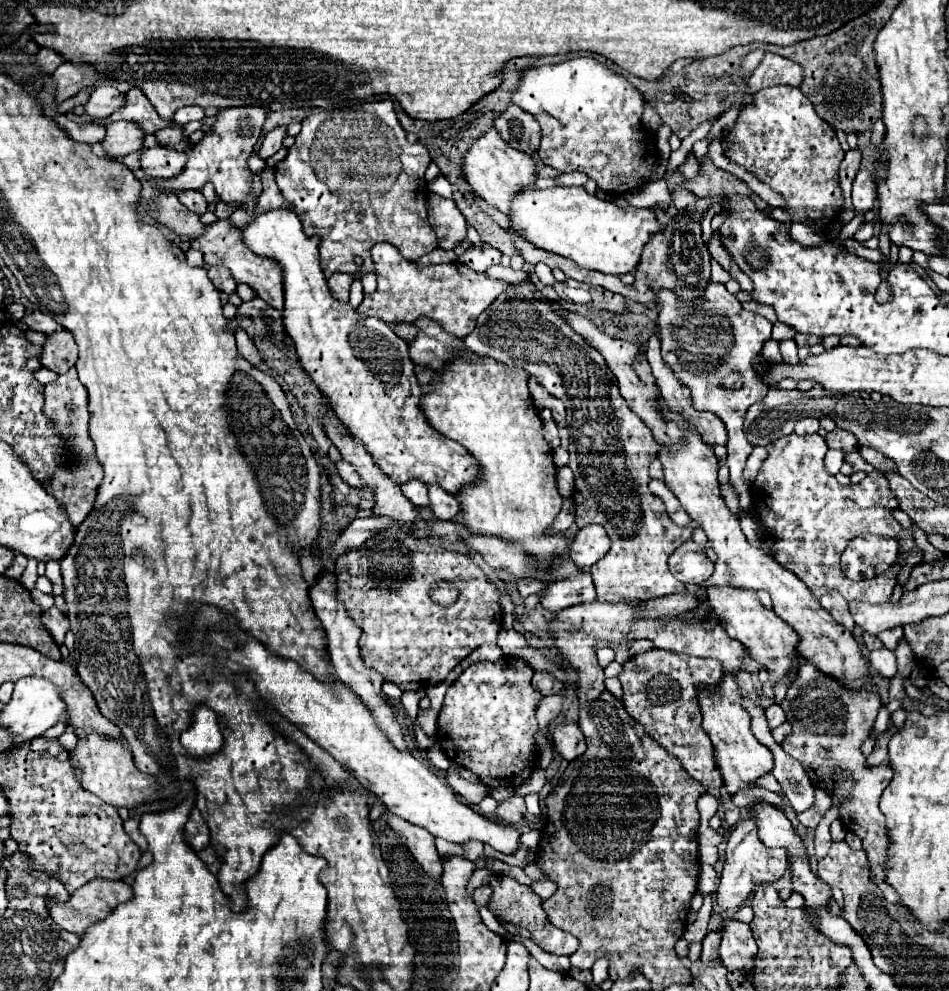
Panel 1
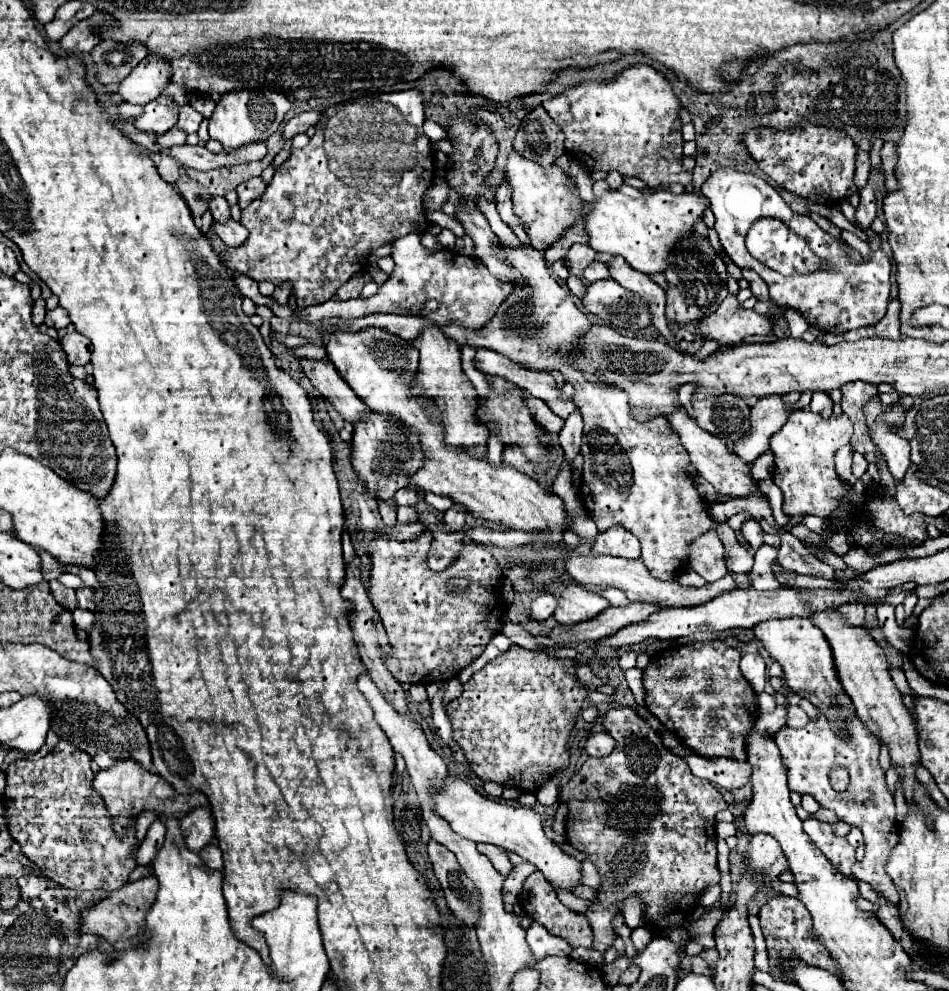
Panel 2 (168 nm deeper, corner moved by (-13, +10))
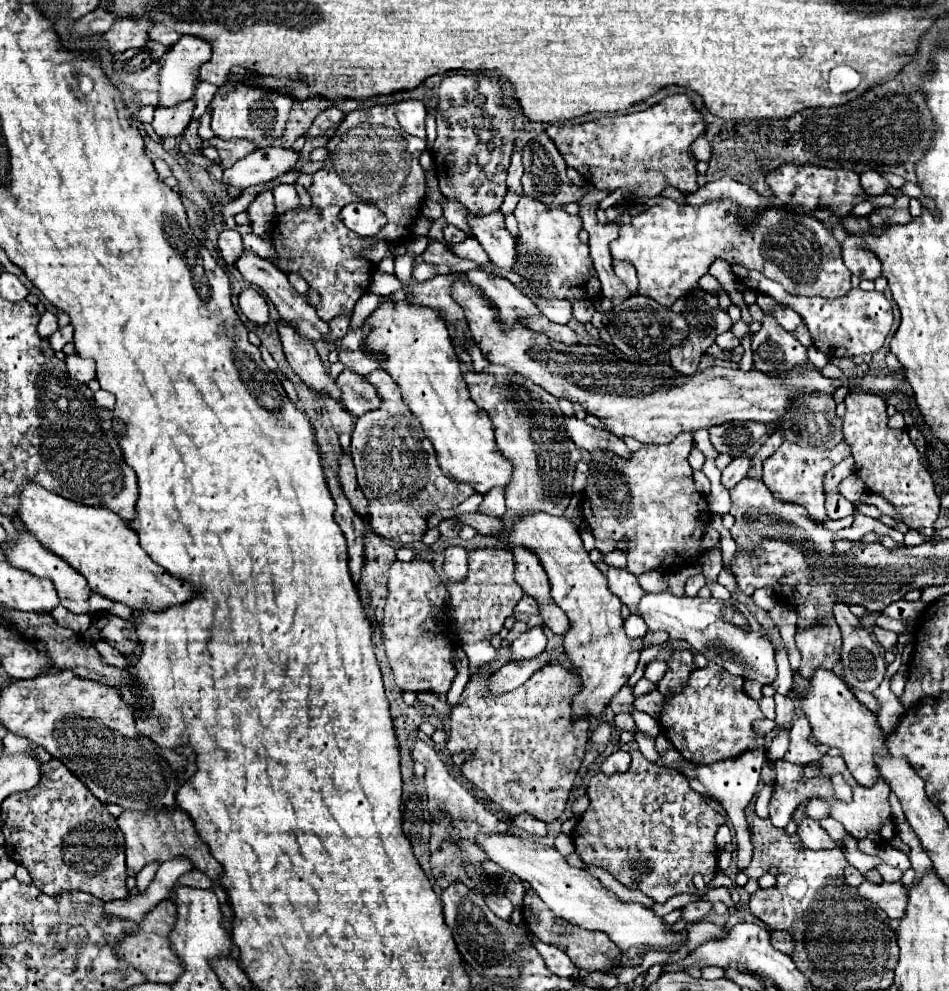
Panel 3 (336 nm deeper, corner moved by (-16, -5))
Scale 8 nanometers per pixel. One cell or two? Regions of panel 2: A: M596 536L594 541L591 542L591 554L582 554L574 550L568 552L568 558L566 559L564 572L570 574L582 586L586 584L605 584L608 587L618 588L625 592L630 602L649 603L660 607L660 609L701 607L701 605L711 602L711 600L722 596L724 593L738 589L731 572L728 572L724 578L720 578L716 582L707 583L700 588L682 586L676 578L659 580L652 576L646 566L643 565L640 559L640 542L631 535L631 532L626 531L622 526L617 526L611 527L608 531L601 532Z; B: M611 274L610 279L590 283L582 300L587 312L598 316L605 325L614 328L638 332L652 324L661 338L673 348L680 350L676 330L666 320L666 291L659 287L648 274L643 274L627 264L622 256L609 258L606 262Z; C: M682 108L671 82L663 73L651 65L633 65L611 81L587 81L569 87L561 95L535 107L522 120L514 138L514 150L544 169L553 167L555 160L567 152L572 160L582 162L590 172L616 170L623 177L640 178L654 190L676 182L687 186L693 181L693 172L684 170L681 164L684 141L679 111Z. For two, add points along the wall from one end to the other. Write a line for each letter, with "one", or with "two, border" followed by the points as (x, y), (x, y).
A: two, border (592, 553), (595, 555), (606, 554), (619, 558), (639, 559)
B: two, border (609, 279), (614, 279), (623, 287), (636, 292), (649, 305), (652, 323)
C: two, border (543, 105), (542, 108), (562, 131), (564, 135), (563, 144), (566, 151)

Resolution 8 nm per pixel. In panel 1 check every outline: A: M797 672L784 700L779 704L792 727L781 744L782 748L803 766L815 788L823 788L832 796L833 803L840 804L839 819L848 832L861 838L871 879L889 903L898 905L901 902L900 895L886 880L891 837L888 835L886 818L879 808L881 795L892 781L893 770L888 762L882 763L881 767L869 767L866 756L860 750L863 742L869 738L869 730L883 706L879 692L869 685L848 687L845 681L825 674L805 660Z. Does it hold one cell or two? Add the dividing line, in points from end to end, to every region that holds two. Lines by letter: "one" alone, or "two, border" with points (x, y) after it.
A: one

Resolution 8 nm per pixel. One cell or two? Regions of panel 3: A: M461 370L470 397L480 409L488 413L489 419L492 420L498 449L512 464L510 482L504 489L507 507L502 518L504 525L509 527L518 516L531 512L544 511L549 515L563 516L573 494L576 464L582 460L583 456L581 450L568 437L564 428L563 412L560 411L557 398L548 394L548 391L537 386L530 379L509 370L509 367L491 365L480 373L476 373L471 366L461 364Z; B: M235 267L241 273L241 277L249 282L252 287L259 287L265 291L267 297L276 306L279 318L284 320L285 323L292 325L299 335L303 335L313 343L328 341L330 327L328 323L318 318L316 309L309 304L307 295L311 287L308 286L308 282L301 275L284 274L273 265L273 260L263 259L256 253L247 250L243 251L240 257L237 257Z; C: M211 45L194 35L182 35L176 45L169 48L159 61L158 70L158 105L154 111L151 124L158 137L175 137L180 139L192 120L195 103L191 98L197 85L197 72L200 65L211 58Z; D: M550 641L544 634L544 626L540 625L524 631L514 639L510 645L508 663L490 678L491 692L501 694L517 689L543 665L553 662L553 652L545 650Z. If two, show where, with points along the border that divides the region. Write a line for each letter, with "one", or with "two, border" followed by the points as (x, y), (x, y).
A: one
B: two, border (287, 274), (286, 277), (289, 284), (298, 293), (306, 296)
C: two, border (190, 100), (183, 100), (172, 106), (157, 107)
D: two, border (545, 650), (542, 650), (532, 658), (509, 660)

